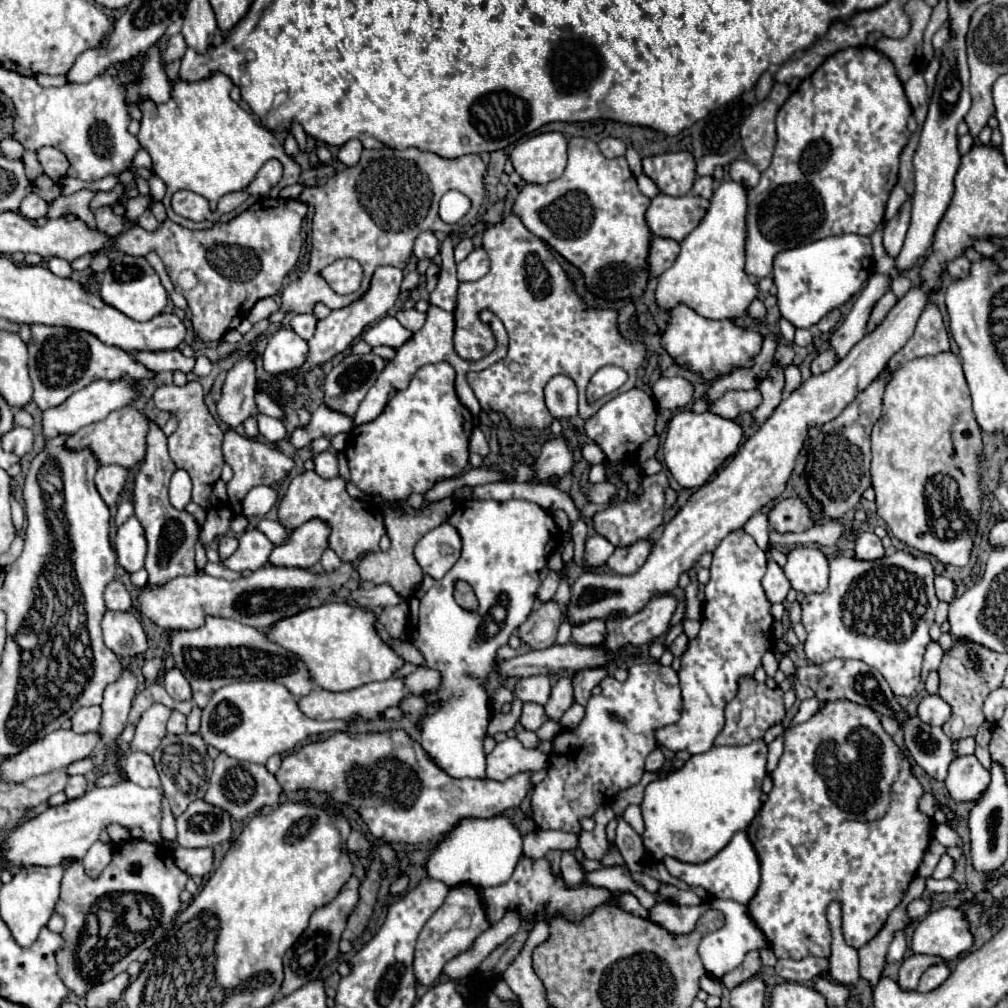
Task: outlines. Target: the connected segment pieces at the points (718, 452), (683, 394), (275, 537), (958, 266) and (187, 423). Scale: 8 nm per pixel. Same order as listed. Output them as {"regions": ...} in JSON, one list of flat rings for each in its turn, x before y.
{"regions":[[[688,409,676,413,668,425,666,441,662,447,664,463,672,477,686,489,702,487,716,469,736,453,742,441,742,427,730,419,722,419,710,411,706,413,692,413]],[[660,377,652,387,656,405,670,411,678,411,686,407,692,401,692,393,694,387,684,377]],[[260,519,258,525,256,525,264,535,268,535,268,539,274,543,274,545,280,545,288,539,288,531,278,523,278,521,270,521,270,519]],[[960,255,960,257,946,263,946,271,950,273,952,279,958,279,958,277,966,275,966,271,970,271,970,261,964,255]],[[190,381,184,387,178,385,162,385,154,391,152,395,154,405,164,411,172,411,178,419,178,429,168,437,168,451,172,461,176,463,178,469,188,471,192,477,192,501,198,503,200,507,208,509,210,507,210,493,214,483,220,479,220,471,224,465,222,457,222,439,224,439,224,429,222,425,210,415,206,403,204,403,204,393,202,385,198,381]]]}

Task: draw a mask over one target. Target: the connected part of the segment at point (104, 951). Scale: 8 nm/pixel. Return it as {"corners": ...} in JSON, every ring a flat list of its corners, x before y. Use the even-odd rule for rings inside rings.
{"corners":[[130,839,130,841,114,847,112,861,98,879,90,879,84,873,82,863,74,861,64,873,60,899,56,903,56,913,64,915,64,919,66,919,66,927,62,931,64,947,56,955,58,975,66,983,66,987,70,987,70,991,76,993,78,997,84,997,84,993,90,987,110,981,114,975,126,971,126,967,144,949,154,947,164,937,170,923,178,915,180,893,184,891,188,879,190,879,190,875,180,871,174,865,174,857,164,845,152,845,142,839],[136,895,142,895,142,899,150,905,148,913,142,913,140,903,136,903],[104,897,118,903,118,907,114,909,116,917,110,925,102,927,98,941,90,949,90,953,78,951,80,937,86,927,86,915,90,913,92,905,96,905],[80,955,86,955,86,957,80,957]]}

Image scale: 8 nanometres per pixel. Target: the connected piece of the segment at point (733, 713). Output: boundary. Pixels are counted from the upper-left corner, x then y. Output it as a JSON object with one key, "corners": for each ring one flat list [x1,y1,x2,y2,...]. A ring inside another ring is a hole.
{"corners":[[740,677,738,693,724,709,726,725,716,737,714,745,748,745,756,739,762,739,772,725,782,723,782,719,786,717,786,707,782,697,784,697,784,691,780,687,768,689,766,683,758,683,754,677]]}

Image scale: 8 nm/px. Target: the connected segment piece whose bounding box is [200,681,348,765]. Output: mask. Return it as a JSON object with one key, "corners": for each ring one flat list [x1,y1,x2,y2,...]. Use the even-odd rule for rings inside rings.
{"corners":[[238,681,238,683,230,683,222,689,218,689,210,703,204,707,202,711,202,727,200,727,200,735,202,739,216,747,222,753,228,753,234,759,240,761,250,761,250,763,260,763,266,765,268,757,272,755,282,755,282,753,290,753,298,743,302,743,304,739,308,739,310,735,320,735,324,731,346,731,346,723,344,721,314,721,308,719,300,707,296,697,280,683,274,681]]}

